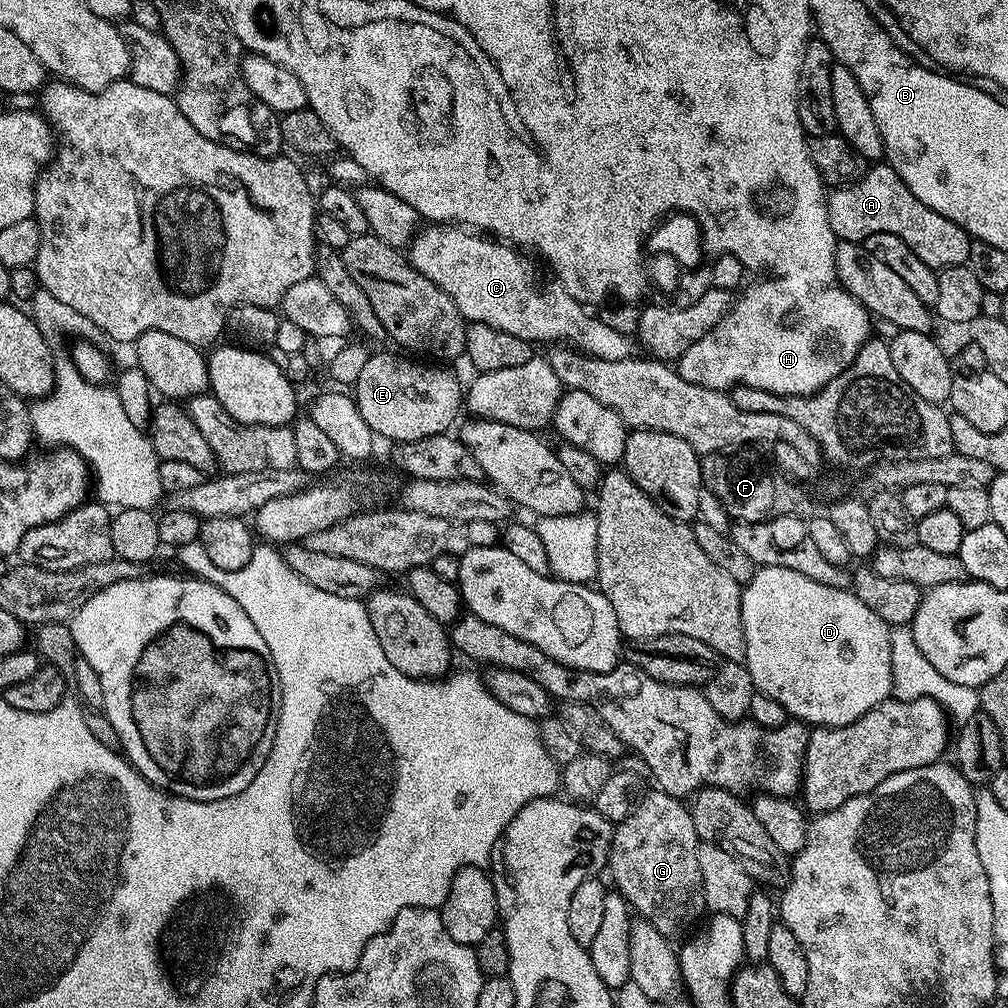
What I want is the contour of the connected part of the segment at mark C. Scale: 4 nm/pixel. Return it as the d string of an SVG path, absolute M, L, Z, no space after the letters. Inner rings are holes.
M432 222L427 226L421 227L416 233L415 240L408 245L406 255L408 261L414 266L414 270L418 270L418 274L422 274L426 278L430 278L430 282L434 282L434 286L438 286L438 290L446 290L446 294L450 294L450 298L454 302L454 306L458 306L458 310L464 315L465 321L474 324L485 324L486 326L494 326L494 330L506 330L506 334L514 334L514 338L522 338L523 340L531 342L533 345L539 346L556 346L563 342L565 345L571 346L579 351L587 354L587 356L597 356L598 358L606 358L606 362L618 362L619 360L633 359L634 352L632 352L632 344L634 348L634 340L632 336L620 334L613 327L606 326L599 318L599 315L591 314L589 309L580 301L565 290L563 286L556 286L553 292L543 292L542 289L536 285L536 276L532 273L532 268L528 264L523 264L520 261L521 253L515 247L509 246L507 243L501 242L496 238L489 238L484 234L477 234L472 230L465 230L460 226L441 226L439 223Z

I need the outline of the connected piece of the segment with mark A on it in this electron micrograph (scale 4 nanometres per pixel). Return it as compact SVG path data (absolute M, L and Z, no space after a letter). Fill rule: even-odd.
M887 162L873 163L861 180L833 187L826 199L830 230L834 230L837 241L862 242L870 234L898 234L926 266L943 270L967 265L972 237L962 226L950 222L950 218L942 218L938 210L930 210L930 206L918 202L918 198L910 194L910 186L898 178Z

